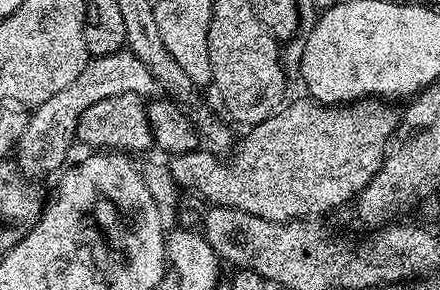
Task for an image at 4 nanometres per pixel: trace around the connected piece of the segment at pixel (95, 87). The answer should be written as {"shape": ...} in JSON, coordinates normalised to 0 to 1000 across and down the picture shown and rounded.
{"shape":[[[280,166],[252,186],[198,197],[182,262],[173,262],[173,276],[164,276],[155,303],[143,303],[127,317],[127,331],[100,345],[100,359],[75,369],[64,428],[55,441],[55,469],[36,507],[36,545],[41,531],[43,559],[39,569],[48,597],[118,597],[148,552],[159,500],[170,500],[182,400],[191,400],[191,386],[209,372],[209,359],[245,345],[245,331],[282,331],[282,317],[300,317],[341,345],[361,321],[361,310],[364,286],[339,241],[336,221],[327,221],[295,169]]]}

